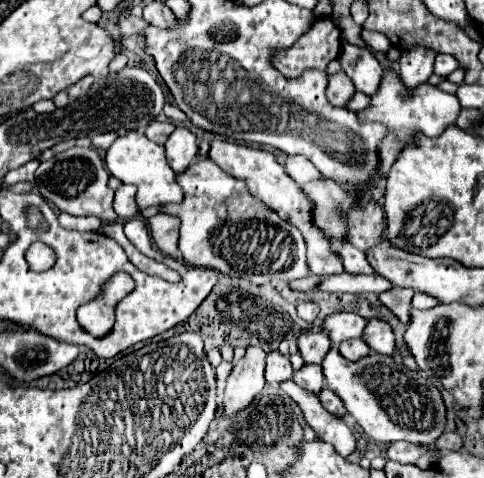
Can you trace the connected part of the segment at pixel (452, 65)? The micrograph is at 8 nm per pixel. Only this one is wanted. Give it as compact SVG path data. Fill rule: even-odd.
M438 54L436 56L436 62L434 62L434 74L436 76L446 78L456 68L458 68L458 60L454 60L454 56L448 56L448 54Z

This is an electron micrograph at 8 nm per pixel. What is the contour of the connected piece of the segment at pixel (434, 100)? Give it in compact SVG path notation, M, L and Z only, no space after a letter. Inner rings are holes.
M392 70L384 72L382 84L380 84L378 92L372 98L372 106L358 112L360 120L382 122L382 124L386 124L390 128L390 134L380 144L380 172L382 174L388 174L388 170L394 164L396 156L406 148L406 144L412 142L412 136L424 134L426 138L436 138L450 124L456 122L458 114L460 114L460 102L458 102L458 98L454 94L442 92L436 86L430 86L430 84L422 84L416 90L406 90L402 86L402 82L400 82L400 76L394 74ZM400 94L408 94L410 98L404 100L404 98L400 98Z

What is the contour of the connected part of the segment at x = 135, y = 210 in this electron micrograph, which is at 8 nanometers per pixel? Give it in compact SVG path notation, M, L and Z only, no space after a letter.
M120 186L114 196L114 210L120 220L130 220L140 214L140 208L136 206L136 188L134 186Z

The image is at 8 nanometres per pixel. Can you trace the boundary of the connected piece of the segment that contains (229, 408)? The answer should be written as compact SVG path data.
M248 348L246 356L234 364L234 370L230 372L222 396L222 414L232 418L238 412L246 410L254 398L262 392L266 380L264 380L264 360L266 352L262 348Z

